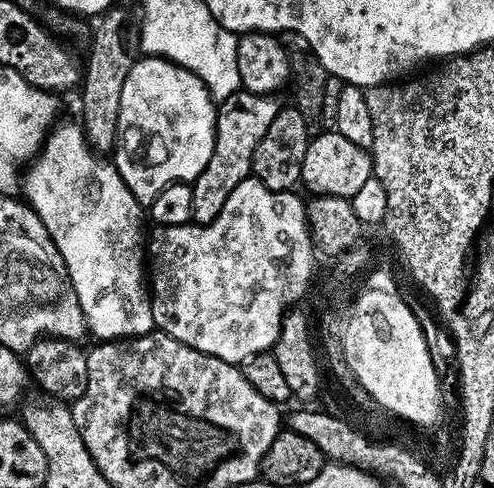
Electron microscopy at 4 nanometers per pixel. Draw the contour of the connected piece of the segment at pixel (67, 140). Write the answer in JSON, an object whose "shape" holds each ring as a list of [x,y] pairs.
{"shape":[[[76,121],[63,123],[44,140],[40,154],[23,172],[23,198],[46,225],[46,233],[50,233],[58,253],[62,253],[70,285],[74,285],[78,305],[84,314],[85,328],[91,334],[93,331],[100,341],[147,335],[154,324],[152,300],[146,286],[146,247],[142,242],[145,238],[144,219],[140,216],[142,205],[116,172],[115,162],[101,157],[89,147],[81,124]]]}

